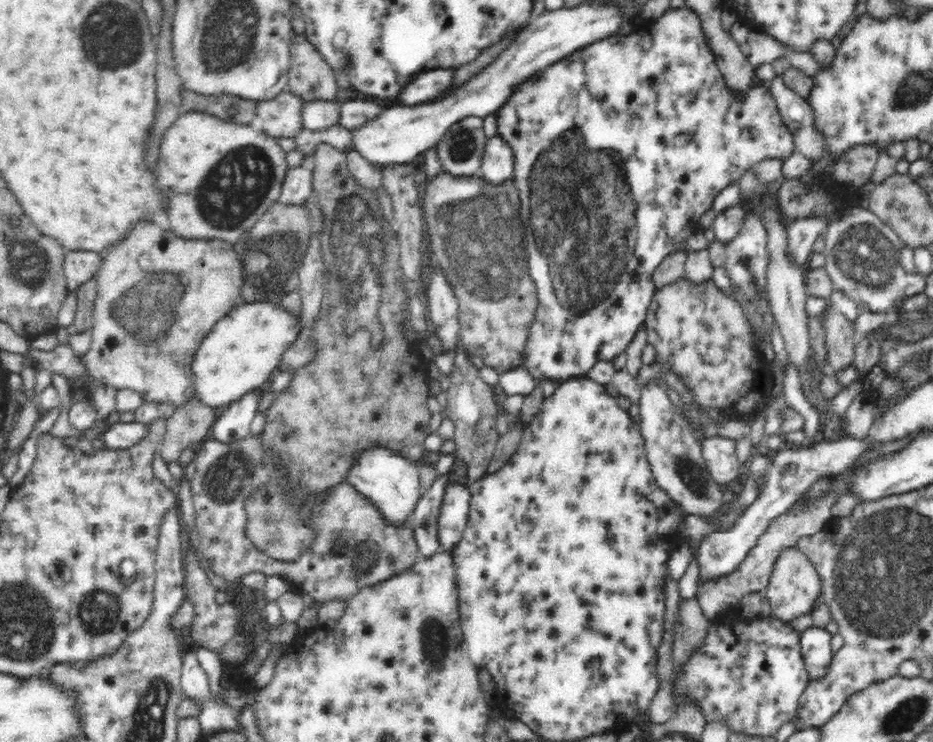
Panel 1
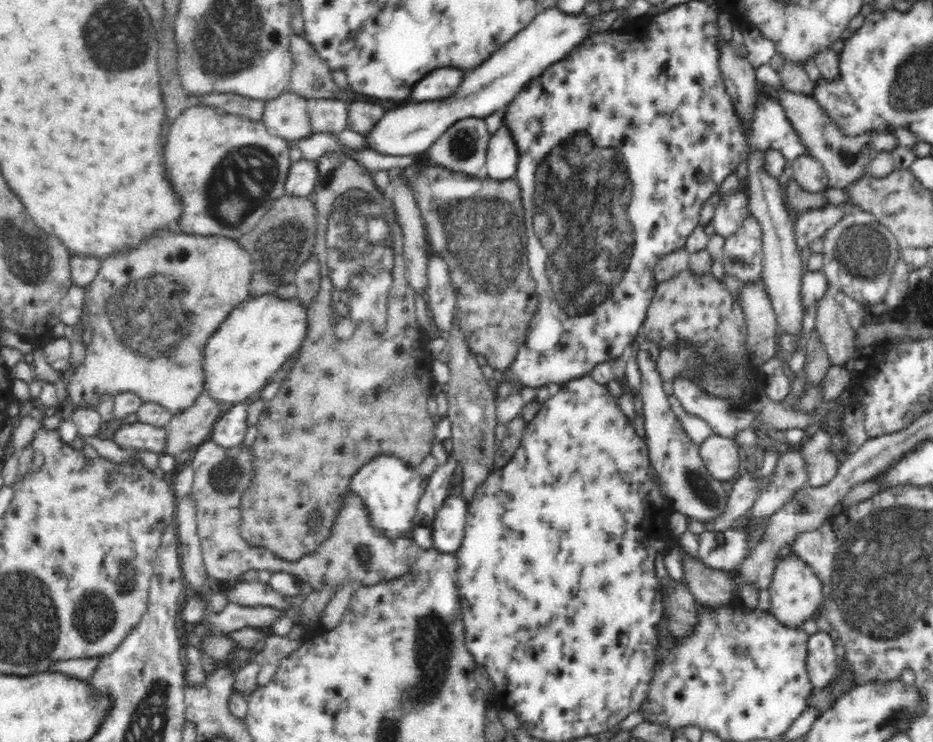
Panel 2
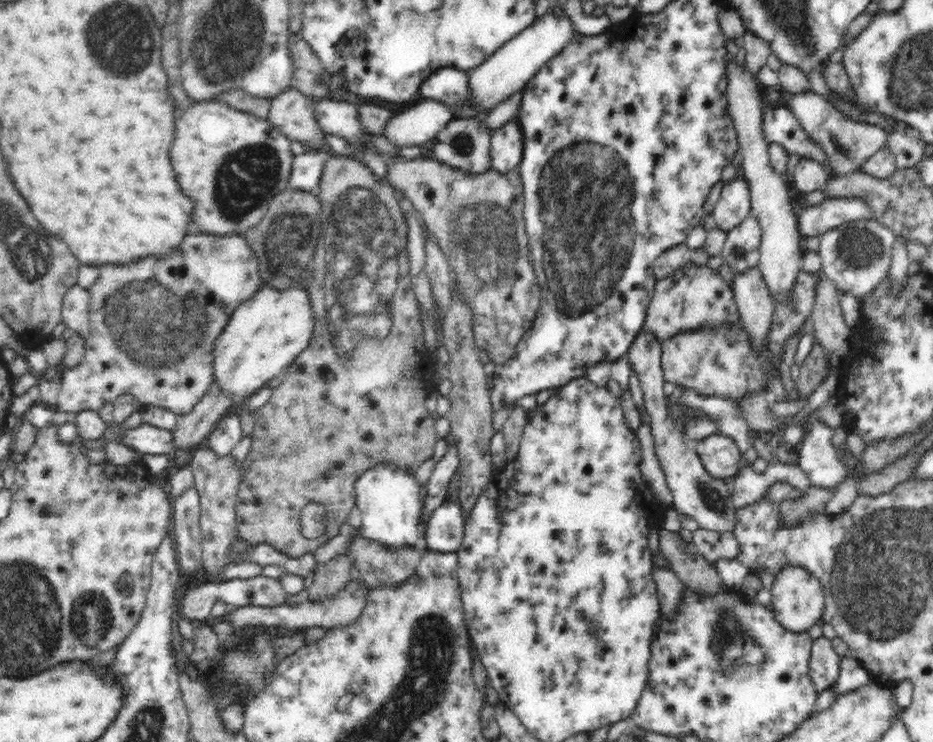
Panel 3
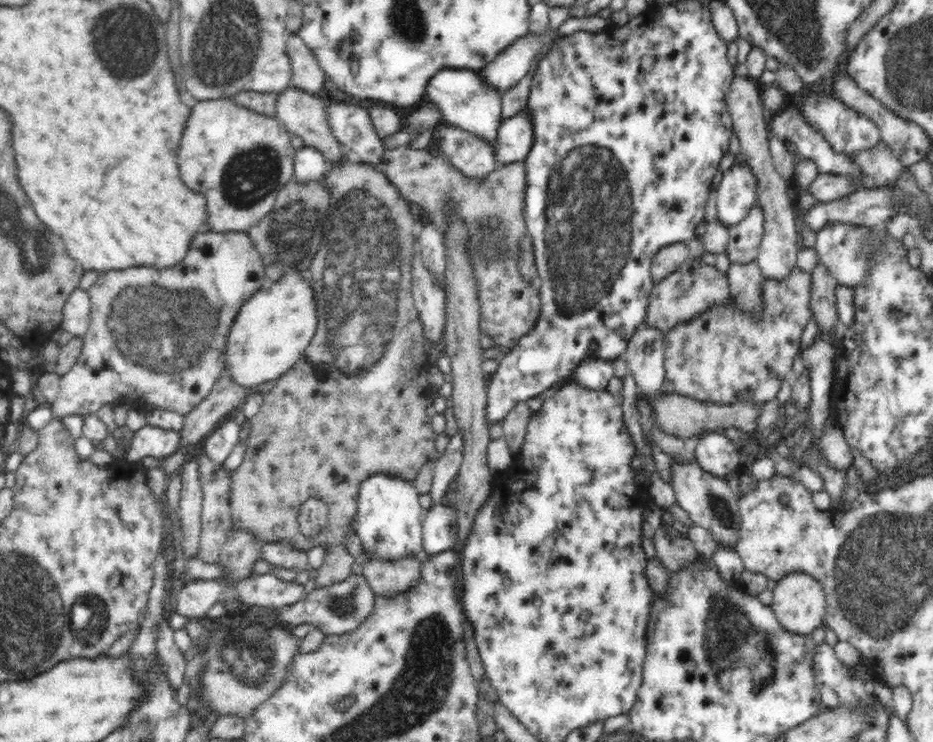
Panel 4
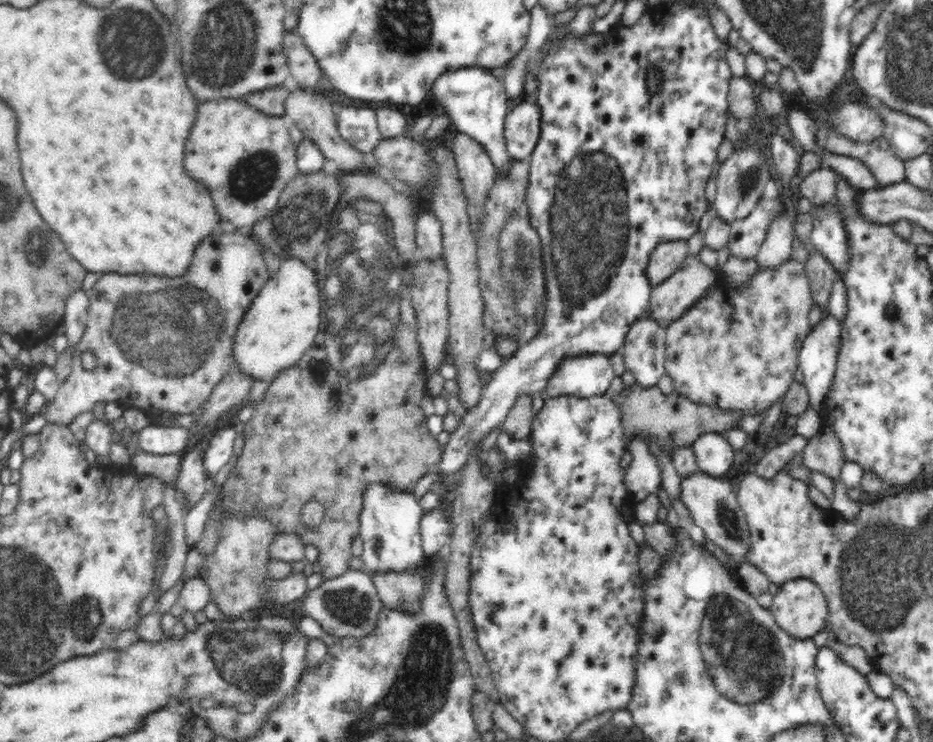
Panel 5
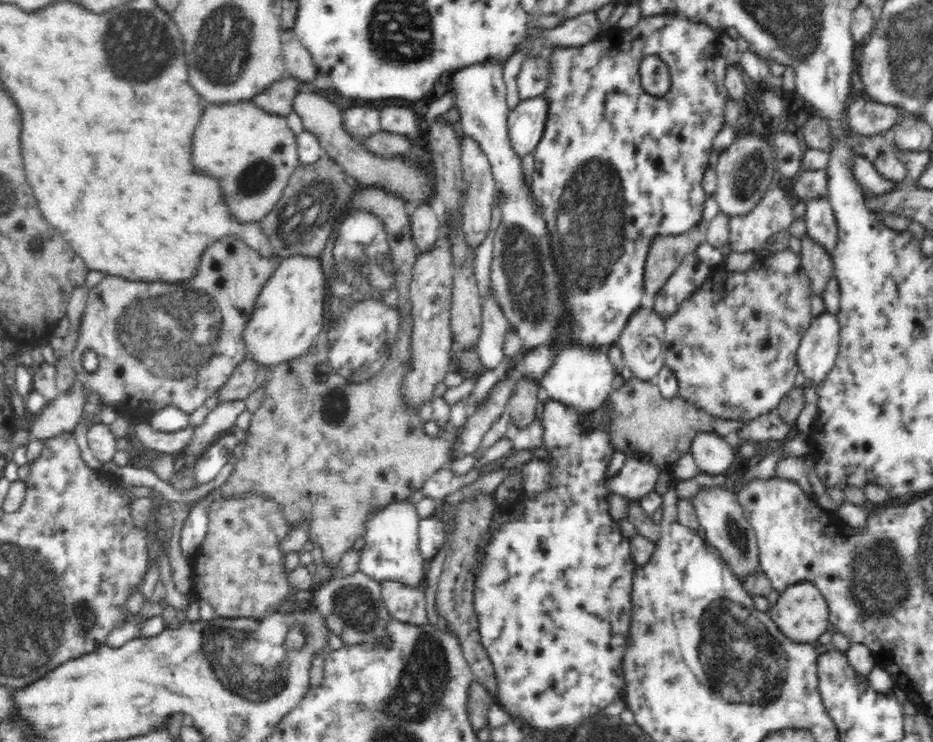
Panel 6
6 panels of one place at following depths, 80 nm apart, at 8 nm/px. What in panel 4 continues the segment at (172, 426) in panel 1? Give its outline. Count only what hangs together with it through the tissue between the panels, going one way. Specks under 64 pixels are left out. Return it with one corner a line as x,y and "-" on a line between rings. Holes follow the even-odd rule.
231,376
220,377
210,394
186,414
184,430
180,431
181,444
194,444
212,433
220,420
245,402
250,390
240,386

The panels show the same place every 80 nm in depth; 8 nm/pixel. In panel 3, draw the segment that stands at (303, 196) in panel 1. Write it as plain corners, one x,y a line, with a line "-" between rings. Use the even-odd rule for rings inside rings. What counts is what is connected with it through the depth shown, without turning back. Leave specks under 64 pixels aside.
306,148
303,153
293,155
289,184
298,190
315,190
321,182
325,162
332,157
328,151

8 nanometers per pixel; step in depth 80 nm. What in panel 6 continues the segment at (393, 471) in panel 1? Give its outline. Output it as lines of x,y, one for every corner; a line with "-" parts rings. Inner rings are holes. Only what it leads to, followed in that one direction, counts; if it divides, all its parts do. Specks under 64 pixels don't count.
408,502
390,504
368,520
364,546
361,548
360,571
382,584
384,581
404,581
408,585
425,582
423,556
418,548
420,518

